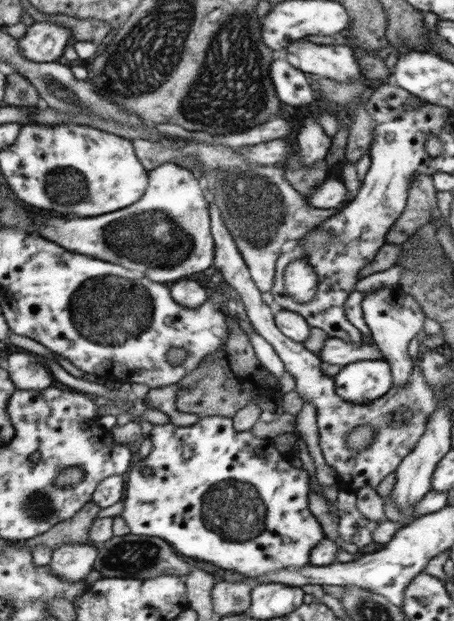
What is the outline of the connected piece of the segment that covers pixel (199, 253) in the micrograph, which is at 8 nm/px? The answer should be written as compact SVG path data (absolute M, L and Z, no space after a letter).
M165 162L147 171L148 185L145 194L131 206L92 217L41 217L40 236L56 245L80 255L115 263L143 273L150 282L178 281L192 273L209 272L213 267L215 241L211 232L209 201L201 194L201 182L195 174L172 162Z

